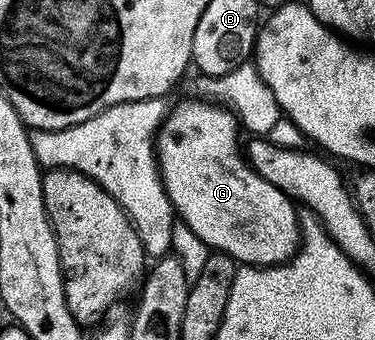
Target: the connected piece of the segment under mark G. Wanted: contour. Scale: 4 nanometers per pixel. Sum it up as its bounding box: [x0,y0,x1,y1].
[156,100,302,266]

